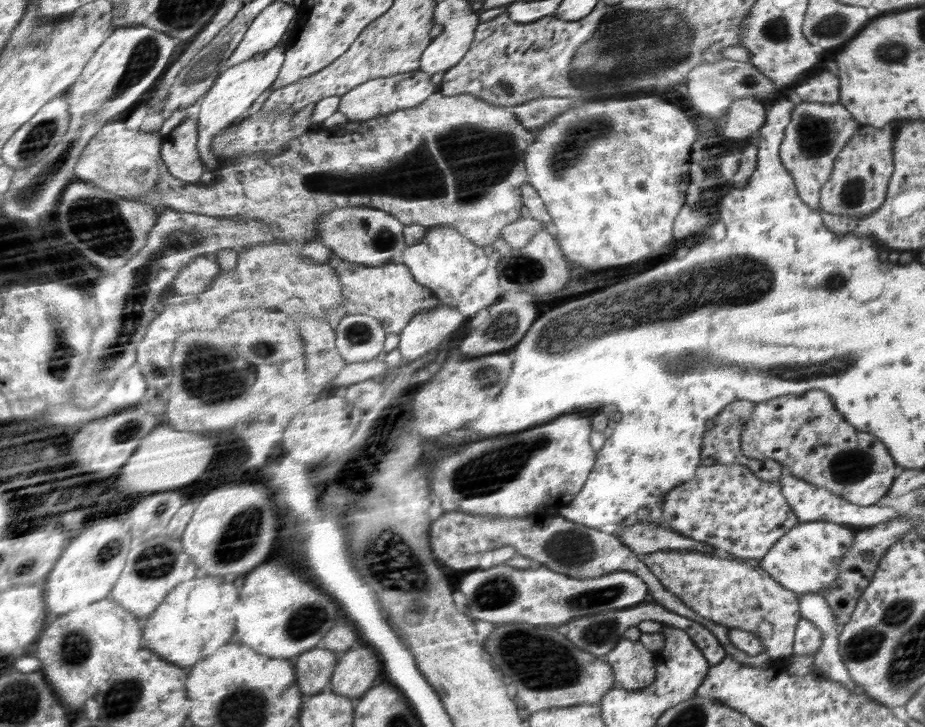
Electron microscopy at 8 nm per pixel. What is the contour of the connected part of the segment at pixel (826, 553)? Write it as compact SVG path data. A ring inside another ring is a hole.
M832 521L799 523L775 542L766 556L760 559L760 567L784 588L798 595L820 593L839 576L840 559L854 547L856 532L850 526Z

